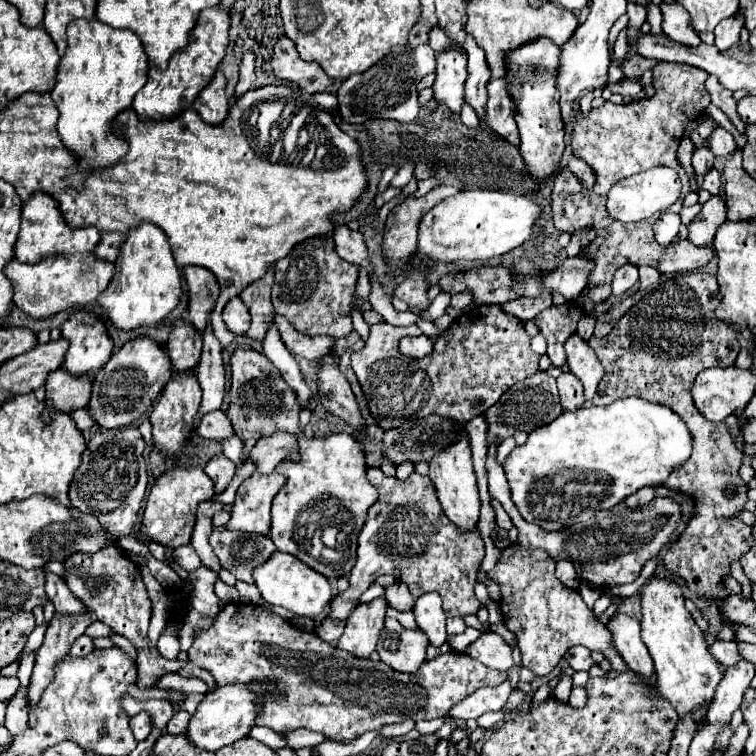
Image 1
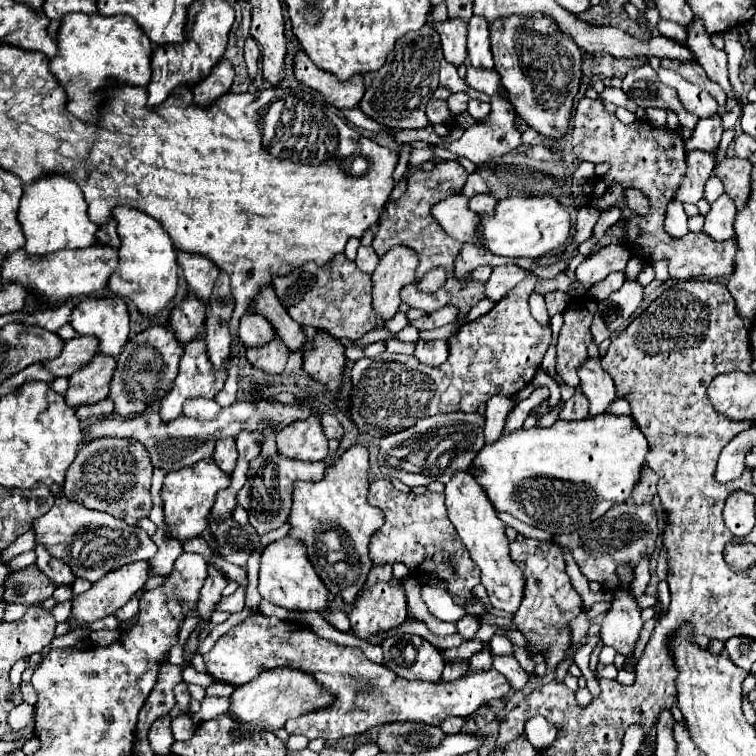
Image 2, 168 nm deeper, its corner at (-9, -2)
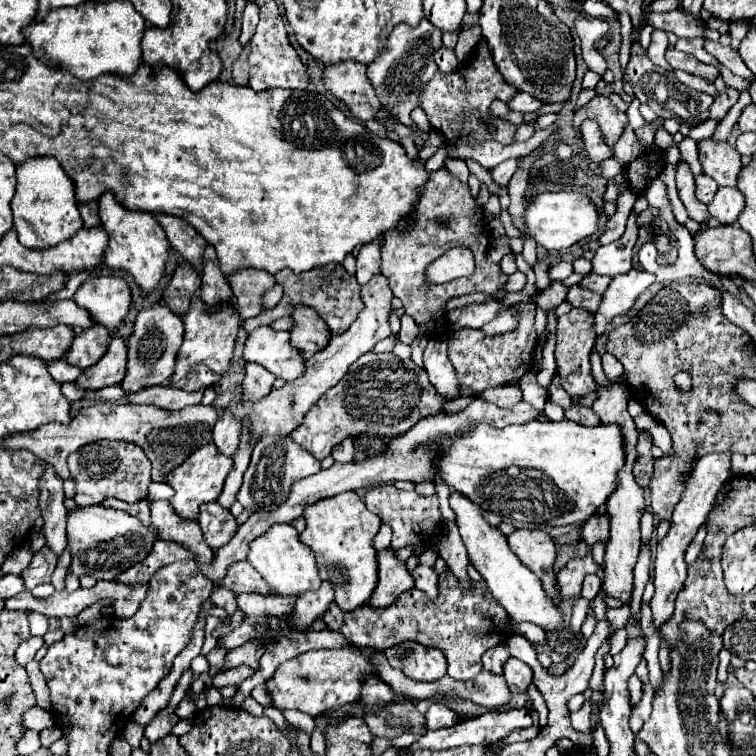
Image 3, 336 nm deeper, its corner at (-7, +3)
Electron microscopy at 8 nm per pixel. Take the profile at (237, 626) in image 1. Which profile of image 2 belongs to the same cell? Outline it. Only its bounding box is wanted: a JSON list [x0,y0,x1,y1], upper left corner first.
[204,614,510,740]

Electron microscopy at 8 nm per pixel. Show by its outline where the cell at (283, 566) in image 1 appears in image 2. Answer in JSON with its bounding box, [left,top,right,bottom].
[260,536,330,610]

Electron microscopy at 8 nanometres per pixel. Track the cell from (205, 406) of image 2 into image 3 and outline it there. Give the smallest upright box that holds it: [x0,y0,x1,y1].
[126,385,204,411]

